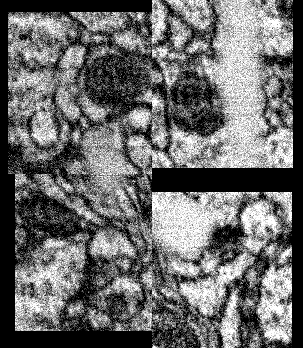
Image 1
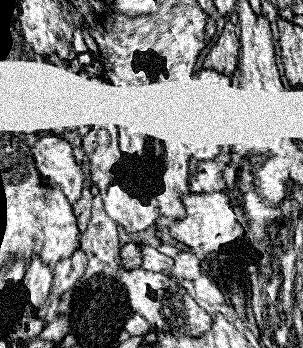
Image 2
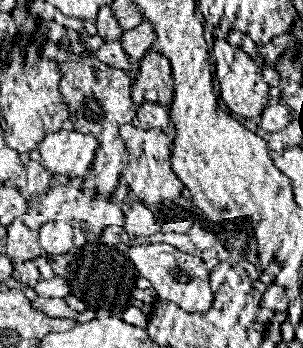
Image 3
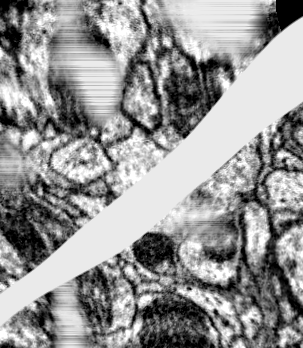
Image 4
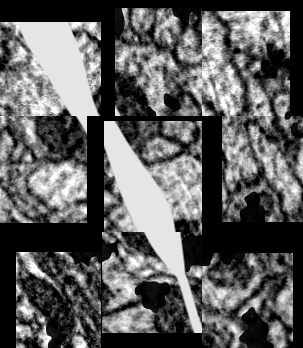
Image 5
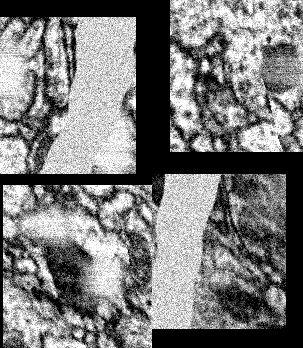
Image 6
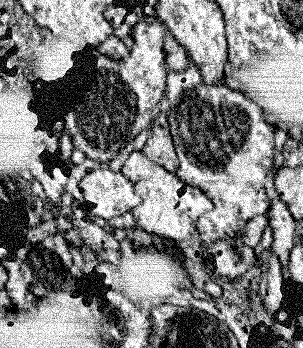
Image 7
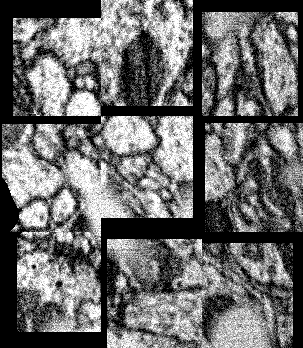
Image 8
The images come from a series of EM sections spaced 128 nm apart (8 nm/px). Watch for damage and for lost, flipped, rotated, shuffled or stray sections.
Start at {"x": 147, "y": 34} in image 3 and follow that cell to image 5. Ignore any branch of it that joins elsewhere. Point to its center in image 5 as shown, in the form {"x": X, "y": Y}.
{"x": 191, "y": 51}

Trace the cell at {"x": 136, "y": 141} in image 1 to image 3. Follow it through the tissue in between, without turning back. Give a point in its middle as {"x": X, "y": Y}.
{"x": 150, "y": 116}

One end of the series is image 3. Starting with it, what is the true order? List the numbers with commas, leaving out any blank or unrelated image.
3, 2, 6, 8, 5, 4, 7, 1

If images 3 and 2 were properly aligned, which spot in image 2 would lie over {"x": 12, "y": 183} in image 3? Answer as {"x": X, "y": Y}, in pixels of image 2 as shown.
{"x": 74, "y": 215}

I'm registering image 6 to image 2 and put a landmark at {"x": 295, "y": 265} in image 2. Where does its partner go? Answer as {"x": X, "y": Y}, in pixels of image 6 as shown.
{"x": 277, "y": 220}

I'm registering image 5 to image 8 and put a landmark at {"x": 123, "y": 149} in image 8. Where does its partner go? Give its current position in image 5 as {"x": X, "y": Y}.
{"x": 48, "y": 204}

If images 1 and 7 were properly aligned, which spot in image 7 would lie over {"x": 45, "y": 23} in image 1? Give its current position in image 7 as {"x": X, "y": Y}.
{"x": 34, "y": 49}

